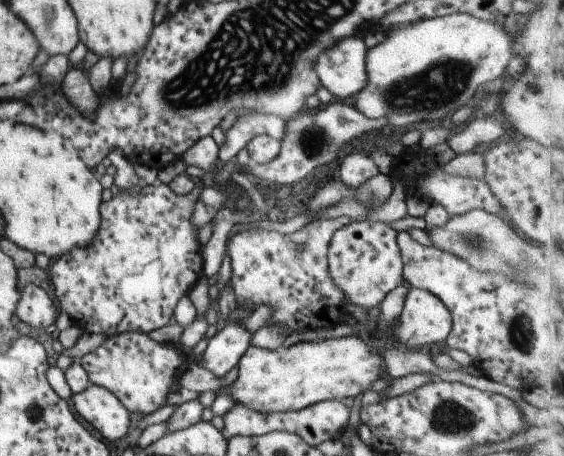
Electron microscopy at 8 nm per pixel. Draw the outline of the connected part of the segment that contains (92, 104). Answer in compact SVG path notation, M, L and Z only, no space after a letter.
M67 70L60 83L60 90L67 100L88 119L98 110L98 94L90 86L86 74L79 70Z

